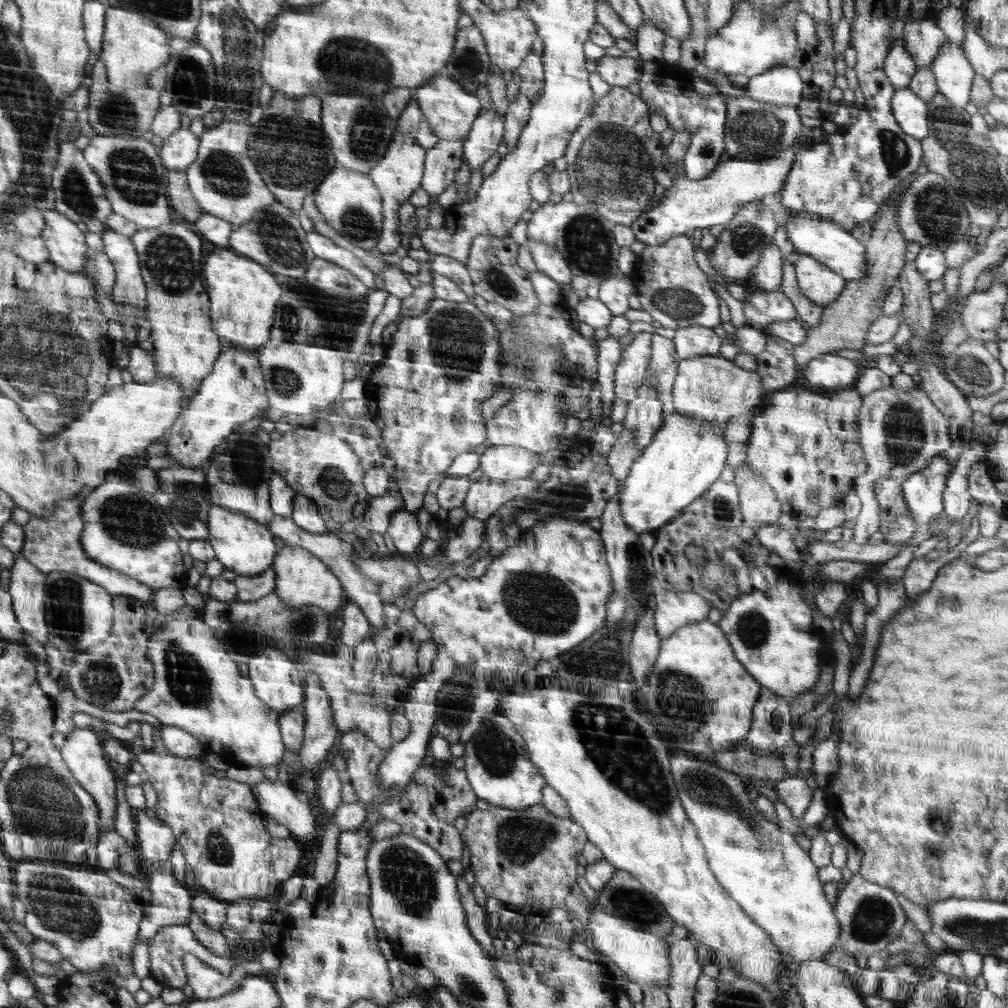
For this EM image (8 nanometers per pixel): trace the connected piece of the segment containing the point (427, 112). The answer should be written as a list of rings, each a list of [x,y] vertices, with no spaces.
[[[440,73],[426,85],[413,90],[413,98],[418,101],[420,110],[424,113],[426,120],[434,135],[440,140],[460,141],[469,137],[473,122],[481,112],[481,99],[476,94],[466,91],[456,80],[450,78],[448,73]]]

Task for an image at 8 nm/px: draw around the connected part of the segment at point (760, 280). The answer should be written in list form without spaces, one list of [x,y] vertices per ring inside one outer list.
[[[770,243],[762,251],[759,263],[752,272],[752,278],[760,291],[772,292],[781,289],[782,253],[776,244]]]

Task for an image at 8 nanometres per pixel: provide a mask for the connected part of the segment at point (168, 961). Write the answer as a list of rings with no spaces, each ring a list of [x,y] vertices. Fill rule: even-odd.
[[[186,924],[162,927],[149,940],[149,953],[151,978],[159,982],[163,989],[182,989],[187,984],[184,972],[184,955],[186,954],[194,955],[195,958],[200,959],[202,963],[218,970],[226,978],[230,976],[232,969],[236,966],[236,960],[232,954],[229,954],[229,956],[216,956],[196,940],[192,929]]]

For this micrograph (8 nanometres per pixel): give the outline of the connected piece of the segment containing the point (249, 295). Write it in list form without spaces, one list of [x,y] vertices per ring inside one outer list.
[[[230,250],[210,254],[206,258],[206,290],[210,294],[210,314],[214,314],[212,330],[222,338],[222,342],[226,342],[226,350],[236,348],[255,351],[266,345],[282,288],[262,264]]]

